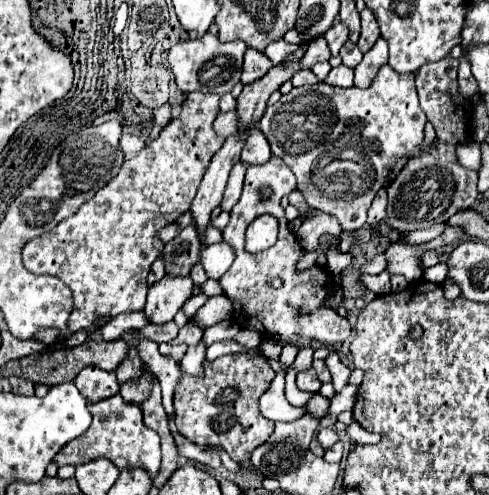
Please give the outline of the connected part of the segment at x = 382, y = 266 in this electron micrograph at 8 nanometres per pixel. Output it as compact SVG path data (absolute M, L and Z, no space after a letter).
M380 254L380 256L376 256L374 260L370 260L360 272L362 274L380 274L380 272L384 272L386 270L386 258Z

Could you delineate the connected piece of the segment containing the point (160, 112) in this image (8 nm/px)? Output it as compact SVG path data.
M168 102L164 106L160 106L160 108L156 108L154 110L154 122L164 128L170 122L170 112L172 112L172 106Z

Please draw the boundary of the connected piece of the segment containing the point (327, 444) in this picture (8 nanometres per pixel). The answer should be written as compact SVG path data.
M320 428L320 432L318 432L316 436L318 436L320 446L322 446L324 450L332 448L332 446L338 442L338 434L336 434L334 430L330 430L330 428Z

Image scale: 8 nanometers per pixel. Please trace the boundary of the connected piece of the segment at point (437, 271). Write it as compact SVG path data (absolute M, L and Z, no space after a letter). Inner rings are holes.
M438 262L436 266L424 270L424 280L428 280L428 282L440 284L444 278L446 278L446 262Z

